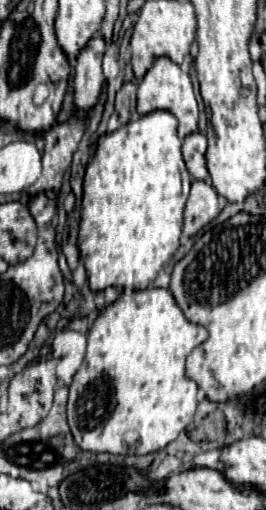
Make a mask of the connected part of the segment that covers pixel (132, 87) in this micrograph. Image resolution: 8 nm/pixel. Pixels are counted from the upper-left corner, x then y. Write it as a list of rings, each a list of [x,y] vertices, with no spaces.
[[[126,82],[116,94],[116,112],[120,114],[122,124],[126,124],[134,116],[132,108],[136,108],[136,84]]]

